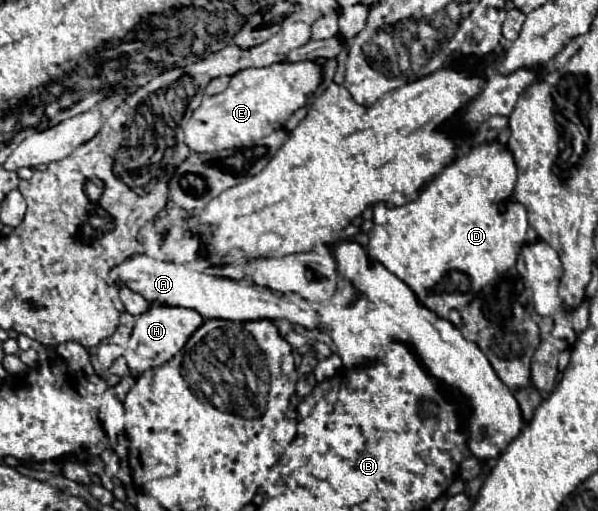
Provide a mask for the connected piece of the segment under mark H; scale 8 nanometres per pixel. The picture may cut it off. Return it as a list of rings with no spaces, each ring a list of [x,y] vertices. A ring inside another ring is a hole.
[[[149,307],[145,313],[135,315],[135,325],[131,331],[129,341],[125,343],[125,353],[123,359],[127,361],[127,367],[131,371],[131,377],[141,375],[145,369],[151,367],[161,367],[167,361],[171,361],[181,347],[187,343],[187,339],[203,325],[203,319],[187,309],[177,309],[177,307]]]

